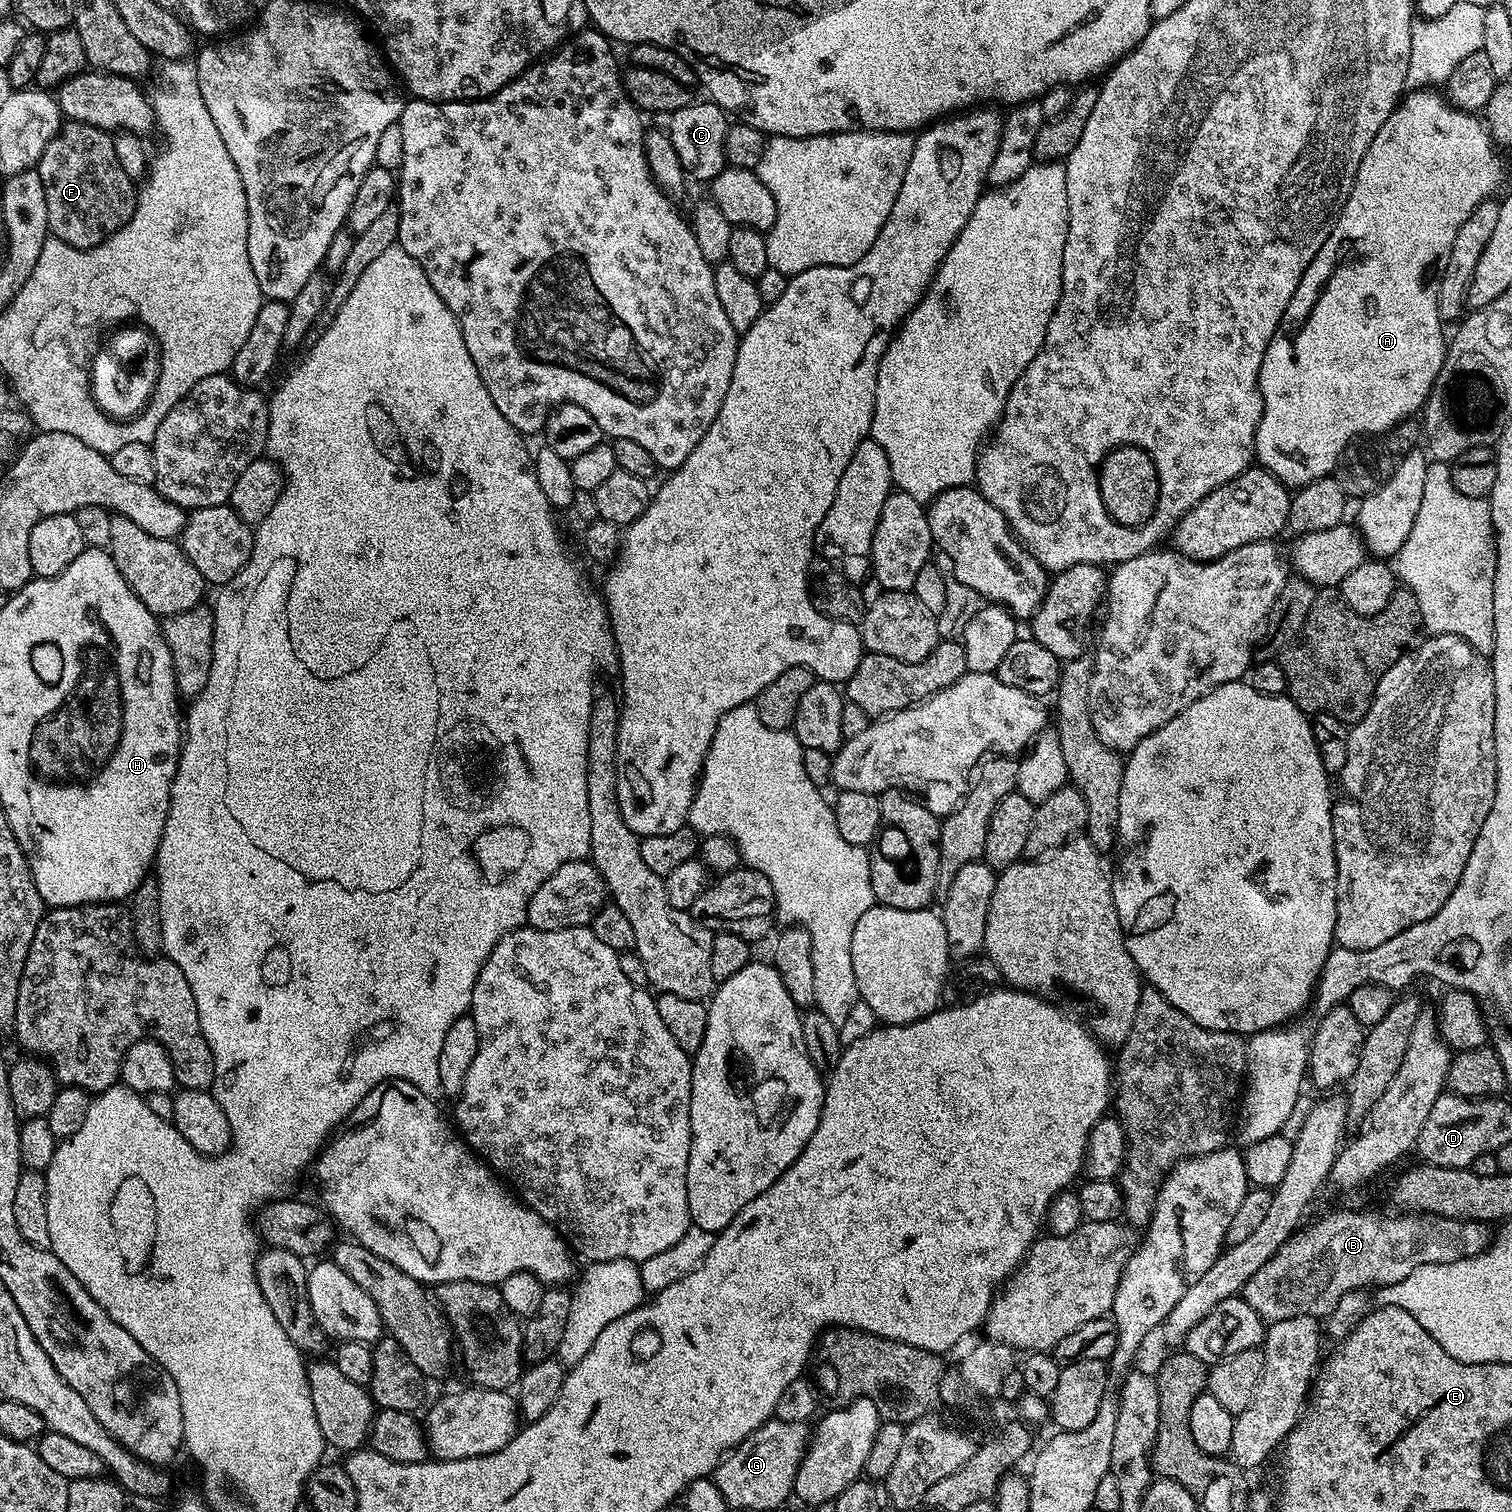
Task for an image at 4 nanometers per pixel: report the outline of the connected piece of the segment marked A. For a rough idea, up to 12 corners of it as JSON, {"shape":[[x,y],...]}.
{"shape":[[1412,90],[1374,134],[1260,371],[1295,490],[1415,417],[1440,276],[1504,180]]}

